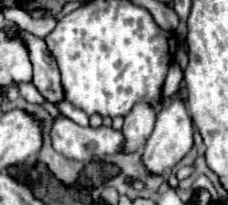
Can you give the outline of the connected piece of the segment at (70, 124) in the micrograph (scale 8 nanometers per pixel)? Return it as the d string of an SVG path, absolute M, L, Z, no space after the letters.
M58 115L54 117L54 123L50 127L50 139L52 139L52 147L62 153L64 157L68 159L76 159L76 161L88 161L92 157L100 157L100 155L114 155L120 151L122 147L122 131L114 131L112 127L100 127L100 129L94 129L94 127L80 127L76 125L72 119L64 117L64 115Z

